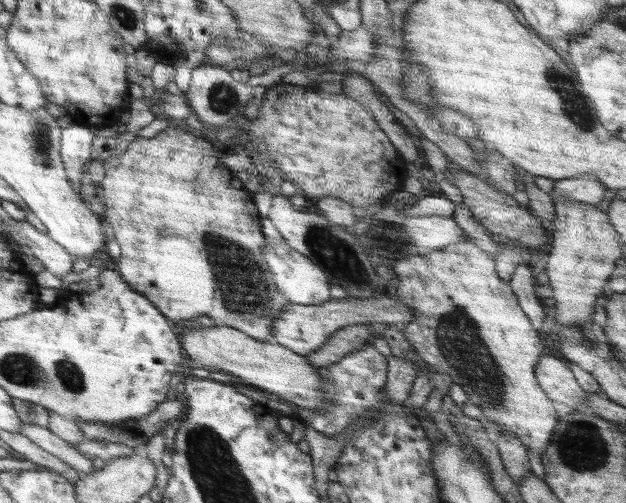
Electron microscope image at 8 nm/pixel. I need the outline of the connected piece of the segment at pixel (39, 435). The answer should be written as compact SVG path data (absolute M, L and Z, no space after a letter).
M25 423L19 432L32 440L38 447L65 461L70 467L84 472L86 475L95 470L92 459L82 455L73 444L54 435L47 427Z

